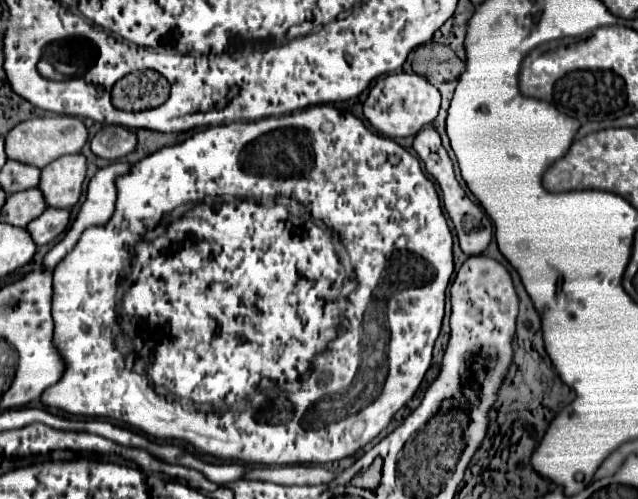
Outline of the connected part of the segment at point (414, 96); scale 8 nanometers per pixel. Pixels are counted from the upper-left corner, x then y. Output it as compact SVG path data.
M395 73L379 77L377 83L369 89L369 97L363 103L363 113L375 131L395 139L417 135L427 123L431 123L437 117L439 103L441 95L437 87L433 87L425 77L415 73Z

